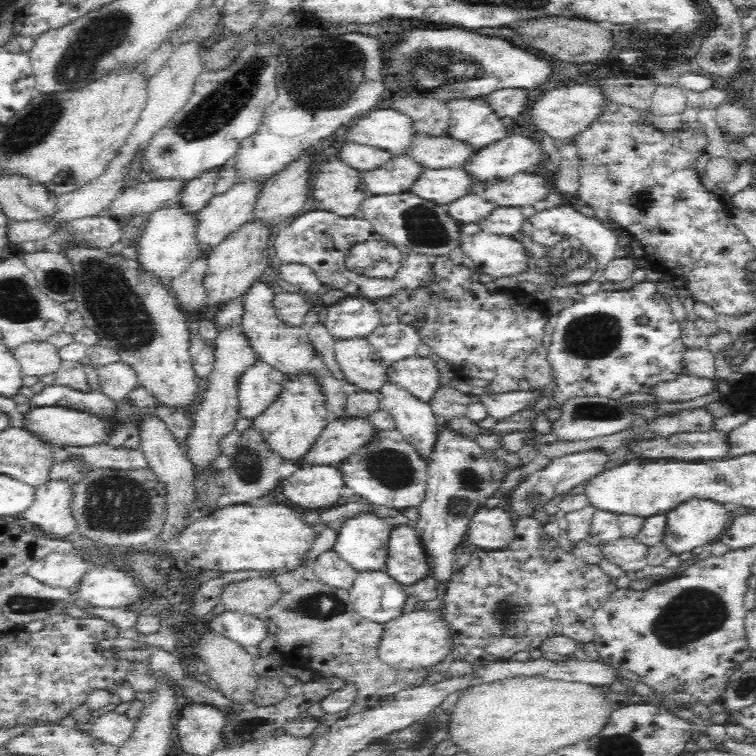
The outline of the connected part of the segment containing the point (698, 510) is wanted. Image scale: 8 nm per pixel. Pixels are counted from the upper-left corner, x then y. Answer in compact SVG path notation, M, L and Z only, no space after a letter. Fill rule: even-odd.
M693 497L678 504L666 514L668 517L668 530L664 538L665 546L673 554L683 554L696 548L713 544L719 539L720 533L726 528L731 516L731 507L720 501L712 500L710 497Z

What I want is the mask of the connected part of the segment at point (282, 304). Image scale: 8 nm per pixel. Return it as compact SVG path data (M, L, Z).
M277 289L273 298L275 316L290 326L301 326L306 314L312 309L300 293L283 292Z

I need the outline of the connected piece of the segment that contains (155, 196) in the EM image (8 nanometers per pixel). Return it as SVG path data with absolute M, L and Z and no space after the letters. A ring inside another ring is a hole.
M143 180L132 187L126 187L114 196L104 206L104 210L98 212L98 216L128 216L128 214L140 214L140 212L153 213L161 208L161 204L168 200L178 198L182 183L172 180L150 181Z

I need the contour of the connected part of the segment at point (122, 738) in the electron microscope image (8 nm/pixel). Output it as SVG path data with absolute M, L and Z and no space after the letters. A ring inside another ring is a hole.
M115 711L104 713L92 720L88 732L96 743L112 744L121 747L128 737L134 732L135 720L126 714Z

